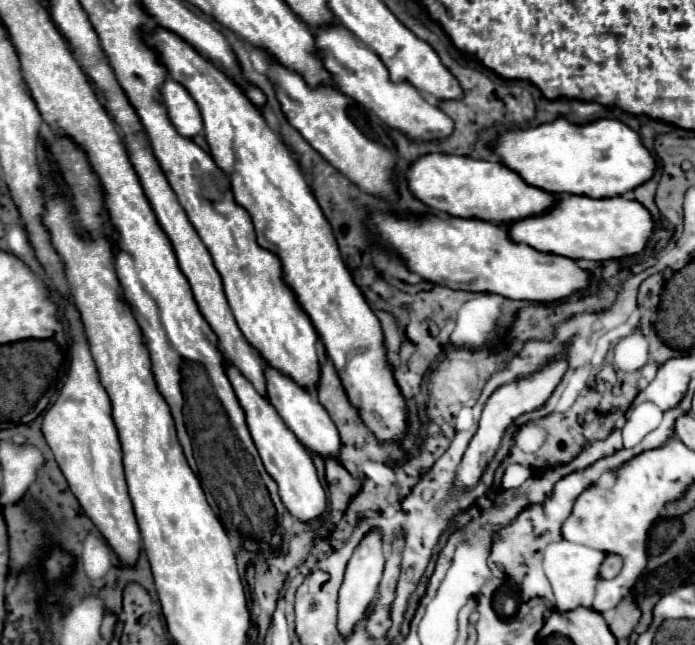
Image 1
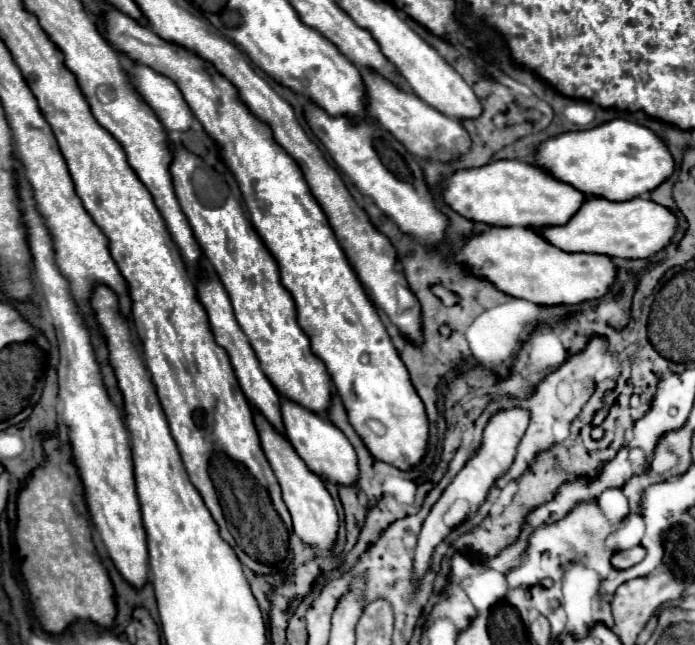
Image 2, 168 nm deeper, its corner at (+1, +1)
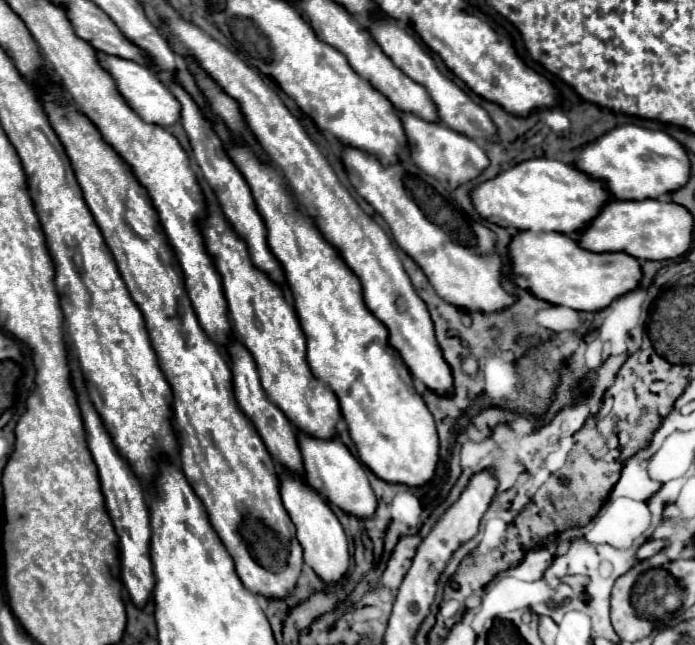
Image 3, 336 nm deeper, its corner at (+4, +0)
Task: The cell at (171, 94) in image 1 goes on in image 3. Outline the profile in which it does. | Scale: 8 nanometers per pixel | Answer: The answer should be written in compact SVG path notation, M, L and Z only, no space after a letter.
M99 52L99 62L101 66L113 76L121 96L127 100L127 104L145 120L157 126L173 126L175 122L179 122L181 118L181 104L179 100L173 96L173 92L169 90L169 86L165 82L159 80L157 72L153 72L147 66L141 66L137 62L125 60L125 58L117 58L117 56L109 56L109 54L101 54Z

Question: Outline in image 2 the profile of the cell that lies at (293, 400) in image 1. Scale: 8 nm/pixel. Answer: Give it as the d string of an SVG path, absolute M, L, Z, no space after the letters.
M282 401L282 419L286 427L286 439L292 443L294 451L300 455L300 459L306 463L306 467L316 473L318 477L332 479L336 485L352 487L358 481L358 457L350 441L344 437L344 433L332 425L326 417L314 415L308 409L292 403L292 401Z

